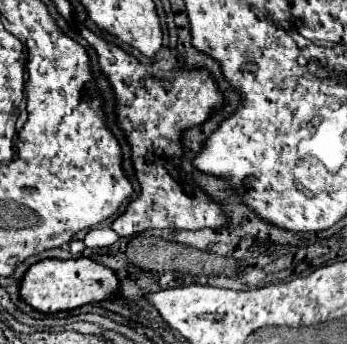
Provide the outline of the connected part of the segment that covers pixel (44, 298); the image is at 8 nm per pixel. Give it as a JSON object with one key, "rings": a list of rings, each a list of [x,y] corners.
{"rings":[[[88,257],[70,259],[70,261],[44,259],[26,271],[26,275],[20,283],[20,295],[30,307],[34,307],[36,311],[42,311],[42,313],[72,311],[72,309],[88,305],[88,303],[118,299],[120,297],[120,279],[112,269],[92,261]]]}

